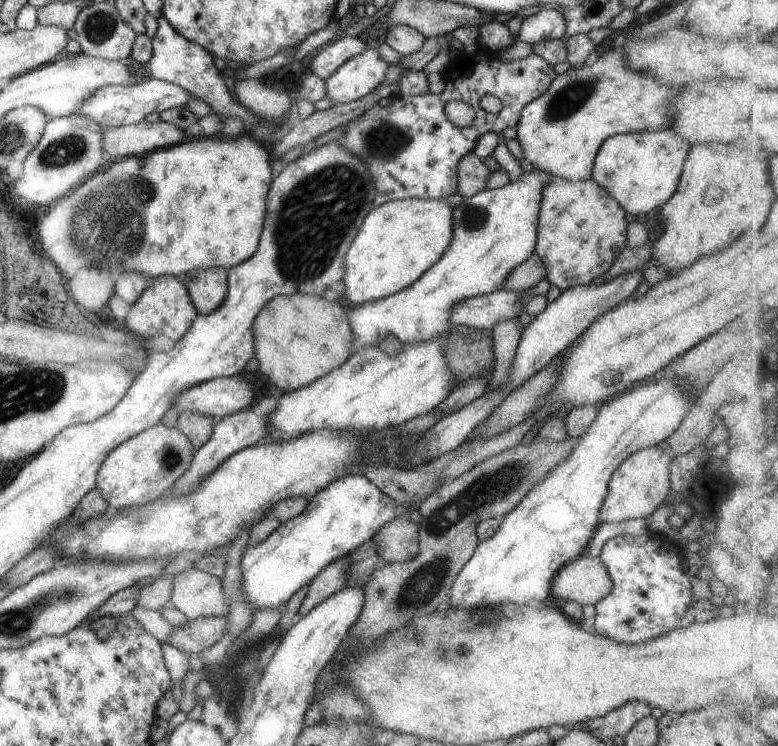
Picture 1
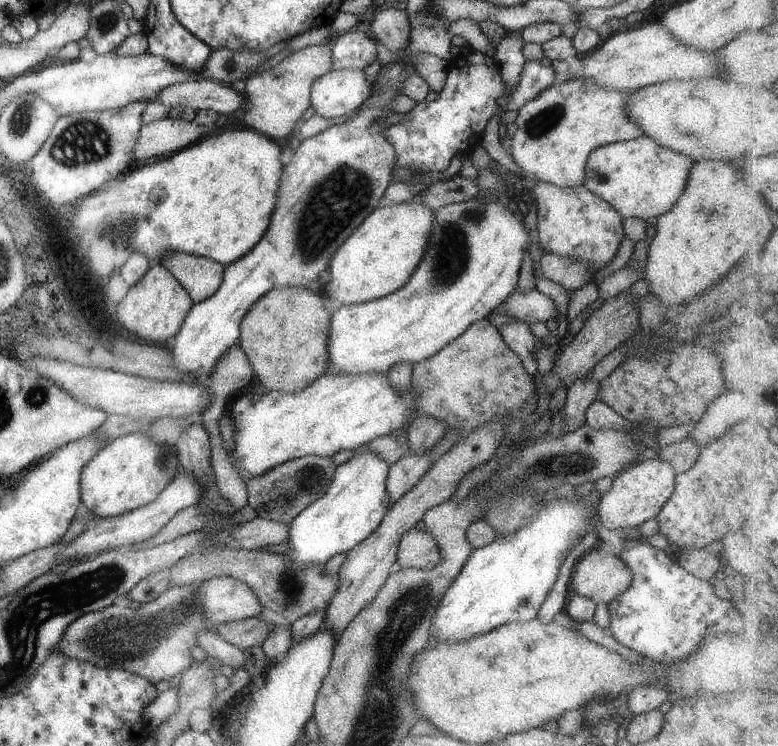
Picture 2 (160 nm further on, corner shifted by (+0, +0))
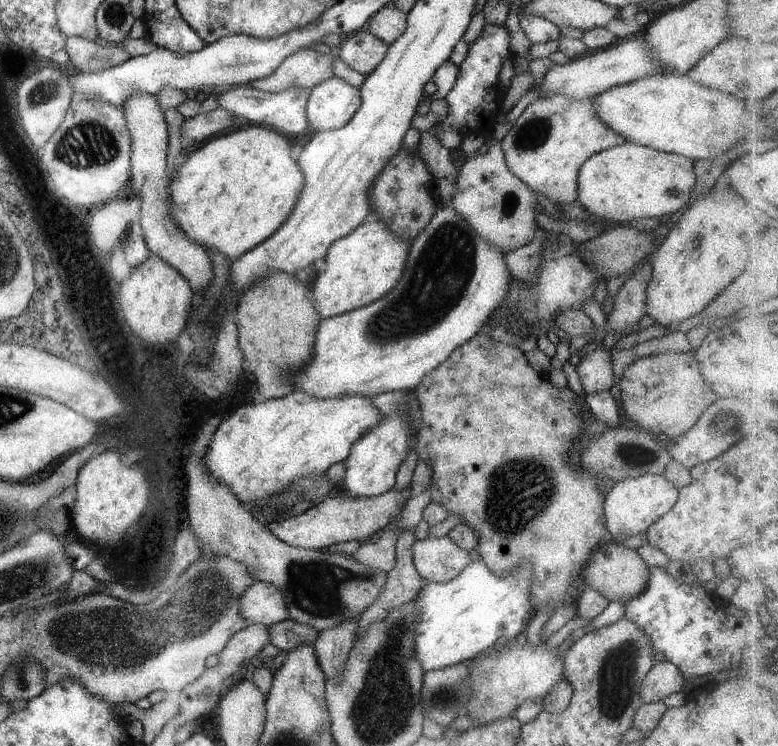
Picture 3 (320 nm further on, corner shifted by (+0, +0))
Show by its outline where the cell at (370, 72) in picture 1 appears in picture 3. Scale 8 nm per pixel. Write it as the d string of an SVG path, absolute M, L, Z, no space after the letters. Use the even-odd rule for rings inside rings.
M331 76L311 88L305 105L306 119L313 130L335 130L353 116L359 103L357 87Z

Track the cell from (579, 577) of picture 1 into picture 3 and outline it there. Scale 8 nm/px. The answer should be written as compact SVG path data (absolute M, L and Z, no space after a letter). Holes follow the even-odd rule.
M607 540L599 544L587 558L581 572L579 585L582 589L596 590L610 601L625 603L637 596L647 584L648 566L635 549L627 548L621 541Z

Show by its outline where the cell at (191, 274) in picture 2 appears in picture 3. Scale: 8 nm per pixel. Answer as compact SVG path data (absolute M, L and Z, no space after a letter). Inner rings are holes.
M134 92L134 95L128 96L117 108L123 113L131 139L128 158L129 182L132 192L140 198L138 222L143 231L143 240L150 254L163 259L187 280L193 293L202 293L203 287L213 283L212 266L207 252L180 231L172 219L168 189L170 179L165 175L166 122L155 95Z

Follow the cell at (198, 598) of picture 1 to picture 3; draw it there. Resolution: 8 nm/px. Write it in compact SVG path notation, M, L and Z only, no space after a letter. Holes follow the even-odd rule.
M255 581L239 596L239 616L248 625L269 626L286 620L287 608L283 594L267 582Z

